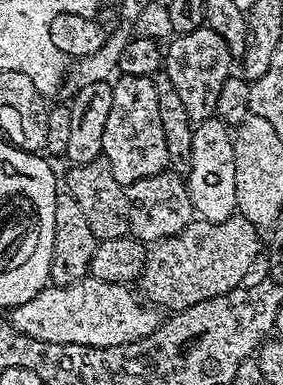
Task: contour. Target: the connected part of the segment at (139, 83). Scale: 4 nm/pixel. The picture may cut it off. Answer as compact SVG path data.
M123 74L112 83L112 88L111 112L107 112L107 128L103 128L101 153L111 164L115 180L127 187L135 180L143 180L143 176L155 176L166 169L169 153L167 140L163 136L163 124L159 124L159 106L155 100L152 77Z

